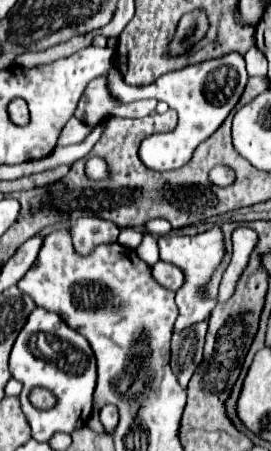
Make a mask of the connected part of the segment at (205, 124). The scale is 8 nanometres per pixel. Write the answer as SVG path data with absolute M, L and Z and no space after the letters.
M230 53L220 59L204 61L198 65L188 65L180 71L170 71L160 75L156 81L140 87L132 87L122 81L122 75L114 69L110 69L106 75L108 91L114 95L112 99L118 103L132 103L138 99L154 97L158 101L166 101L172 109L178 113L178 125L172 133L166 135L152 135L148 141L142 141L140 145L140 159L144 161L146 167L158 169L158 171L168 171L168 169L178 169L184 163L190 161L192 151L206 141L228 117L228 113L234 109L238 103L244 85L248 81L246 67L244 67L244 57L238 53Z

